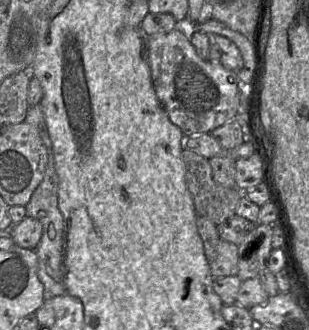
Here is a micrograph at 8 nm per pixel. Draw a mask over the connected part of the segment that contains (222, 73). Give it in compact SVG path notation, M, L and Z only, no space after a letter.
M181 29L148 36L148 61L156 96L183 135L210 133L235 118L239 107L237 74L220 62L200 58Z

